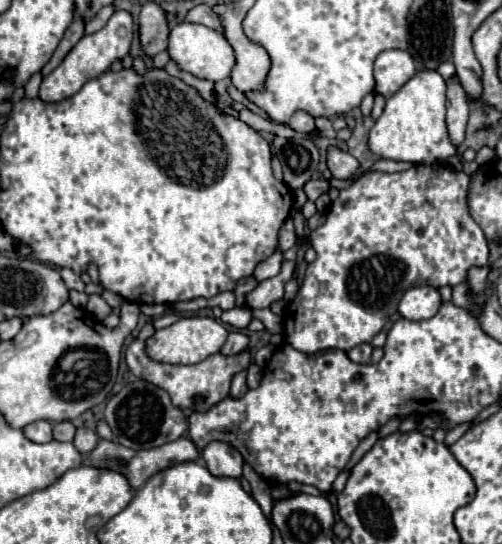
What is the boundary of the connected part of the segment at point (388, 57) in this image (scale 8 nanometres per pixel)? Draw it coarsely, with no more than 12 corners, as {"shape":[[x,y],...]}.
{"shape":[[406,50],[374,62],[376,92],[390,98],[414,74]]}

